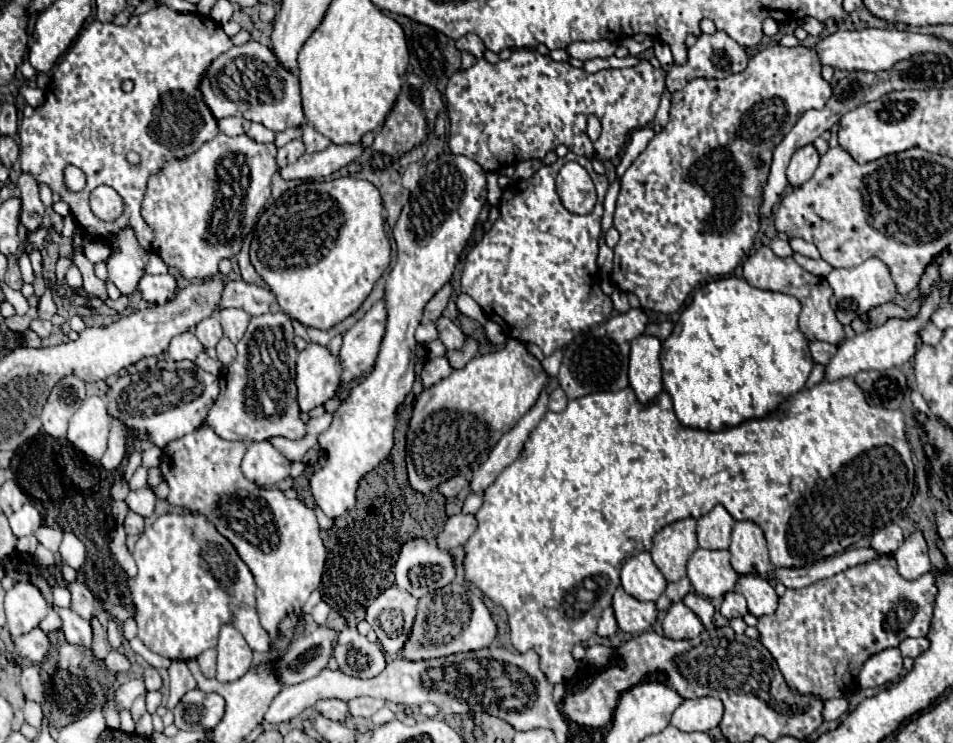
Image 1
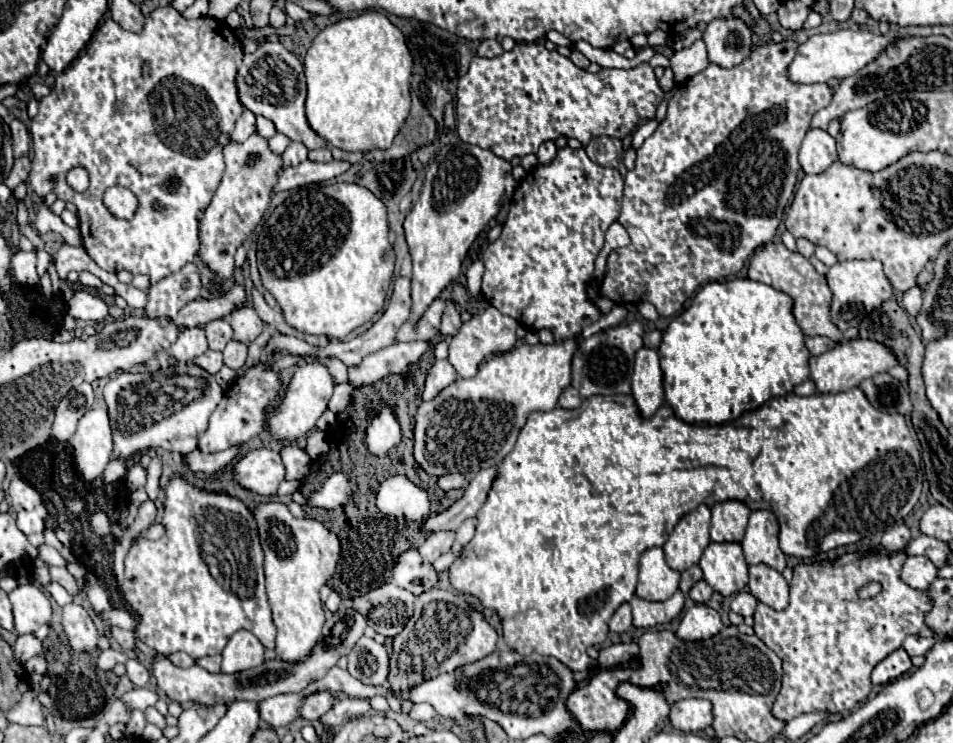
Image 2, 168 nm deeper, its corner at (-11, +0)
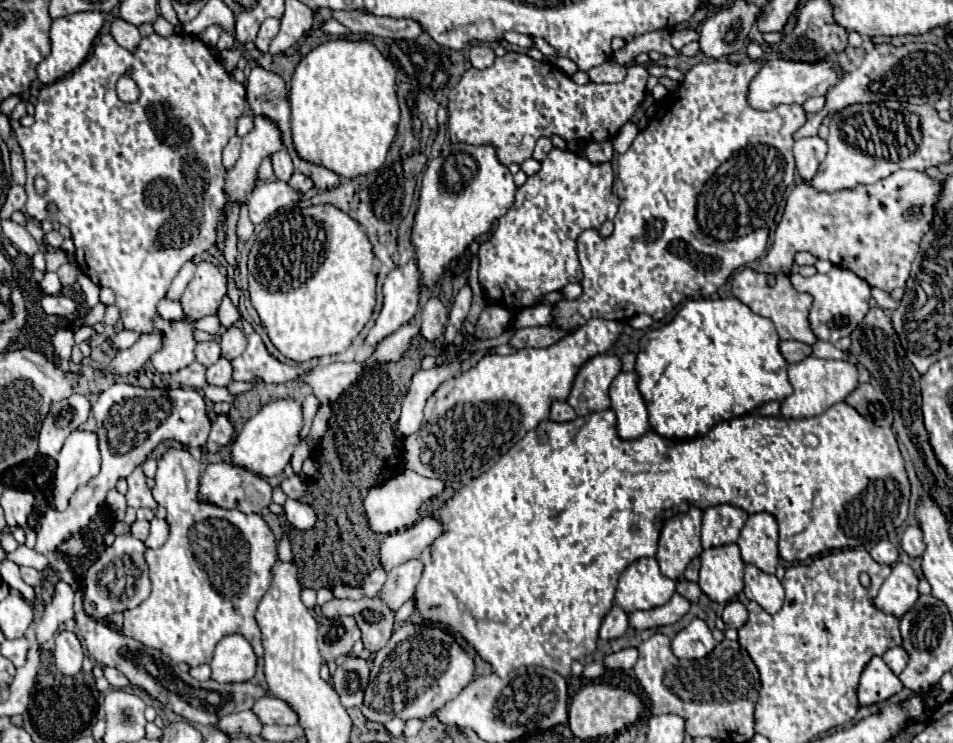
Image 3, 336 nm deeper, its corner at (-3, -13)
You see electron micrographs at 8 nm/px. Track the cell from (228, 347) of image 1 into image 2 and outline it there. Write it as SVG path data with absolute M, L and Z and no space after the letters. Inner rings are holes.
M232 339L222 353L224 353L224 365L228 365L230 369L240 369L246 363L248 347L244 343L238 343Z

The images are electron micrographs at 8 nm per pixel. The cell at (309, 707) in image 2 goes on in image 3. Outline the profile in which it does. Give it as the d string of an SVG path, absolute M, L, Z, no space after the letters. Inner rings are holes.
M274 696L258 698L252 706L252 712L258 716L262 724L286 724L286 726L298 724L298 716L290 712L290 706L282 704L282 700Z

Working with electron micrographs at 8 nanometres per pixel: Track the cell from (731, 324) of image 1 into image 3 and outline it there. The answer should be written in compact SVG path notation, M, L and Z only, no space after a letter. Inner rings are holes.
M738 298L688 300L670 322L644 334L636 354L634 372L638 374L638 390L646 402L652 430L662 438L696 438L704 436L718 420L744 416L770 400L780 402L790 396L788 364L778 350L778 342L774 324L754 314Z

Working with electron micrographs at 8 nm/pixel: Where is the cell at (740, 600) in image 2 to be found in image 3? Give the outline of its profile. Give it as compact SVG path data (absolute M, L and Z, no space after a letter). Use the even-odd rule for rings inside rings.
M732 600L726 604L724 612L722 612L722 620L728 628L742 628L744 622L748 620L748 612L746 612L746 606L738 600Z

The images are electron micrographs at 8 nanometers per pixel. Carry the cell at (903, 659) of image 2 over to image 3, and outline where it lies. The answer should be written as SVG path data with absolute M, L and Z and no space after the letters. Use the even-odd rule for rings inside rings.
M872 656L860 674L858 704L872 706L872 704L888 700L900 690L902 690L902 682L898 680L898 676L890 672L890 668L886 668L880 656Z

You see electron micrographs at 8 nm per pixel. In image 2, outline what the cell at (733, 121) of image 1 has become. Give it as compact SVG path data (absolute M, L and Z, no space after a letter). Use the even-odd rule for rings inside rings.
M784 41L784 43L768 43L762 47L752 49L750 59L746 59L746 63L740 63L734 69L722 69L718 65L708 65L704 71L700 71L698 75L690 77L686 83L680 83L674 97L668 101L668 117L658 125L658 129L654 131L654 135L650 135L644 145L638 149L638 159L636 159L636 167L634 171L630 171L624 179L624 201L622 201L622 211L620 211L620 225L624 225L624 229L630 235L630 245L622 247L622 249L614 249L608 257L606 263L606 275L604 275L604 283L602 283L602 295L606 295L608 299L612 299L614 303L632 303L638 305L642 301L652 303L658 313L662 317L672 317L676 313L680 313L686 305L686 301L708 281L718 281L722 277L728 275L736 275L746 259L762 245L770 243L780 219L784 215L784 207L788 205L788 199L794 193L794 183L800 171L800 163L798 163L798 151L802 145L802 139L810 127L810 119L812 115L822 109L828 107L832 101L832 91L826 83L810 83L810 85L802 85L802 83L794 83L788 77L788 67L794 61L798 43L796 41Z

